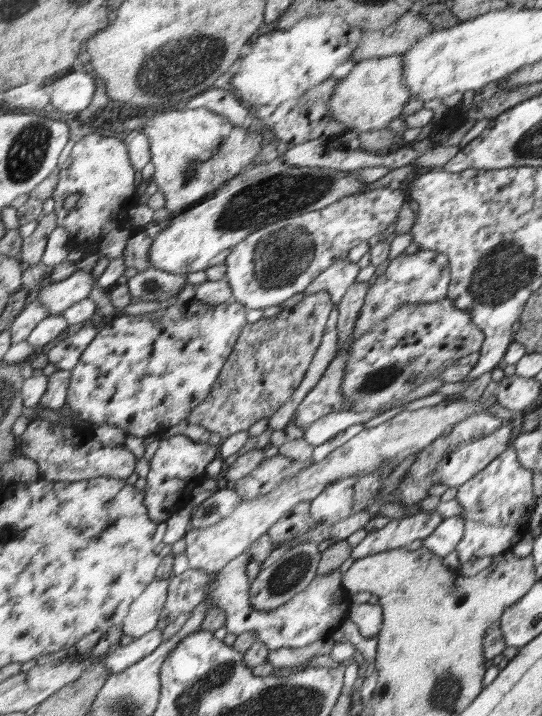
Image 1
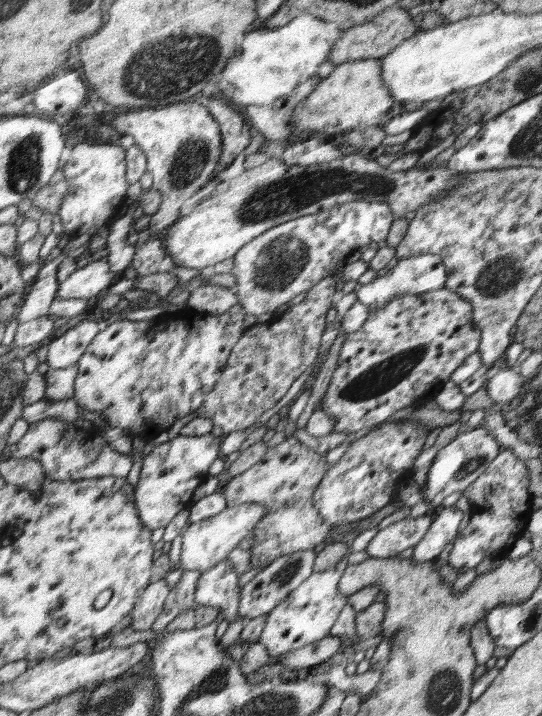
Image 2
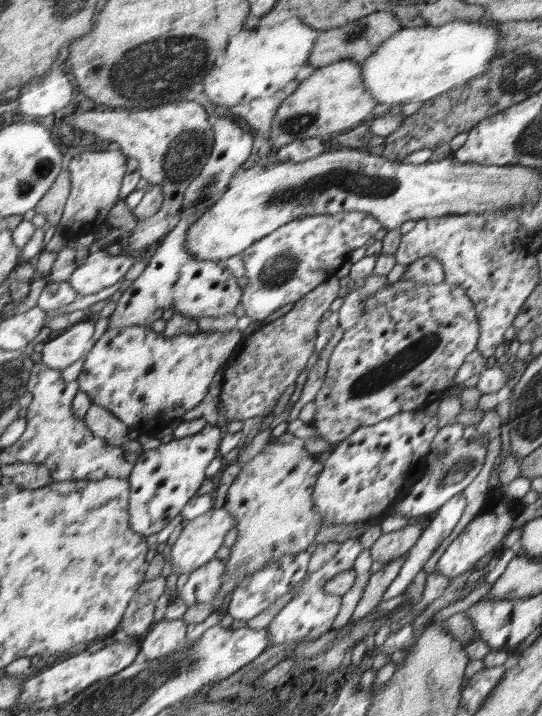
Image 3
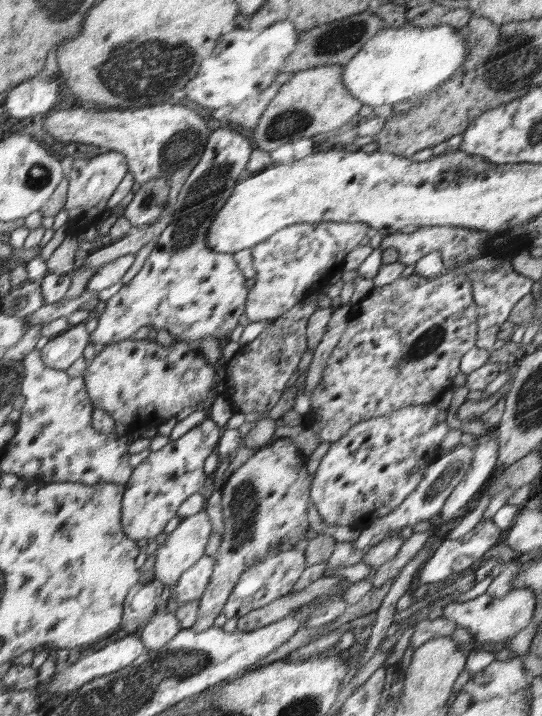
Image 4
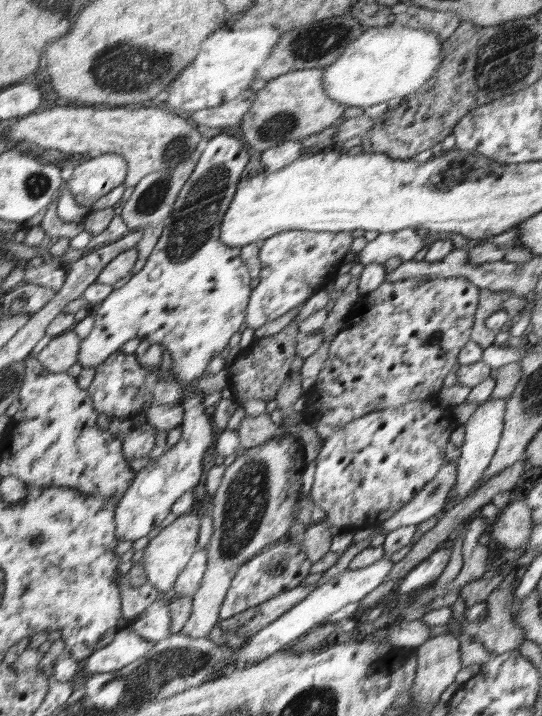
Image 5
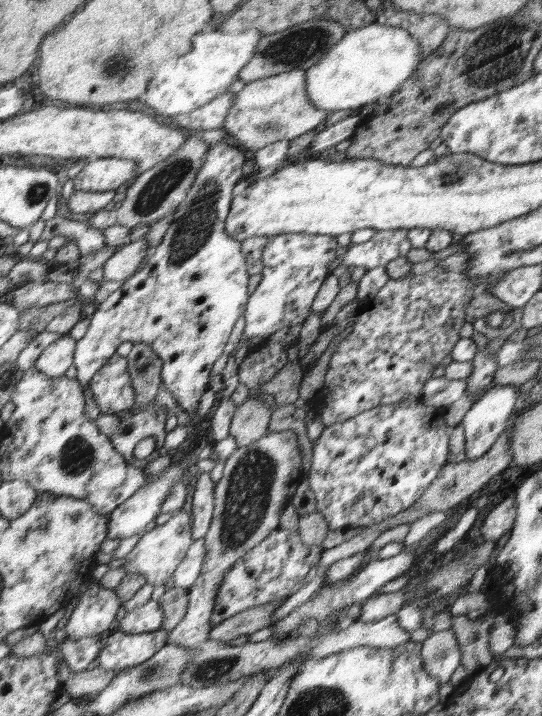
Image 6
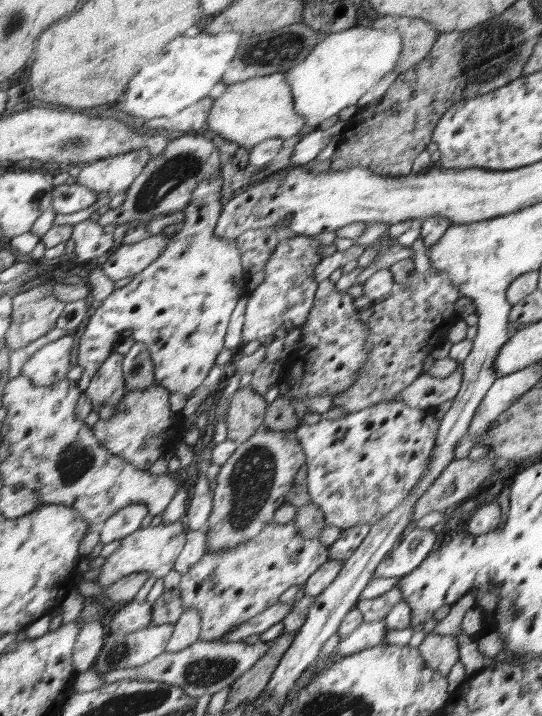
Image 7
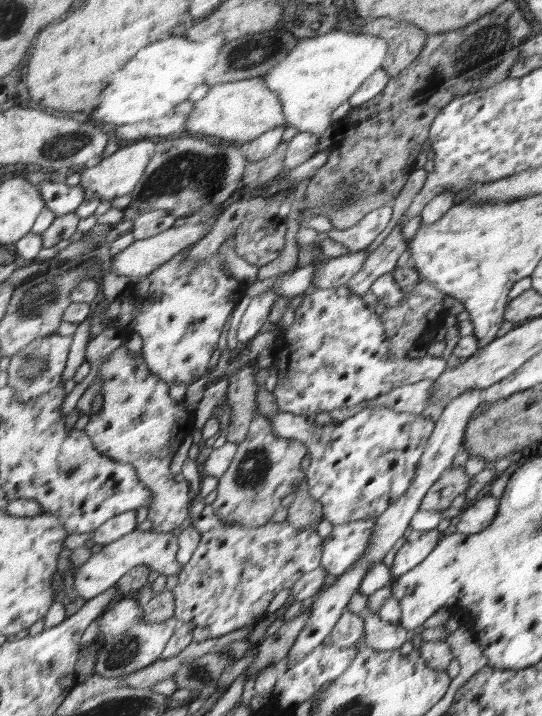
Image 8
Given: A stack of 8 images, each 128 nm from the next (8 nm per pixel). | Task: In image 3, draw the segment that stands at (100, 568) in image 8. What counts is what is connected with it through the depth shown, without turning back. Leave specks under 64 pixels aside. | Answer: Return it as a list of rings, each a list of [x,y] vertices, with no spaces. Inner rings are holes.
[[[223,507],[212,508],[207,513],[187,521],[186,526],[178,535],[177,541],[172,545],[170,552],[172,573],[180,575],[192,572],[208,561],[214,560],[215,552],[223,545],[226,533],[236,525],[238,525],[238,518]]]

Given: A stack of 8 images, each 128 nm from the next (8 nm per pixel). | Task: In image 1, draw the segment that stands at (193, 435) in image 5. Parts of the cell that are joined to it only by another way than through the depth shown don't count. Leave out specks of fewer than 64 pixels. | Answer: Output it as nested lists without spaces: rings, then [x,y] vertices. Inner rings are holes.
[[[180,429],[166,434],[160,440],[158,449],[149,461],[150,469],[146,477],[146,503],[148,515],[156,522],[167,520],[191,499],[193,490],[205,479],[204,469],[218,457],[219,447],[197,442],[183,435]]]

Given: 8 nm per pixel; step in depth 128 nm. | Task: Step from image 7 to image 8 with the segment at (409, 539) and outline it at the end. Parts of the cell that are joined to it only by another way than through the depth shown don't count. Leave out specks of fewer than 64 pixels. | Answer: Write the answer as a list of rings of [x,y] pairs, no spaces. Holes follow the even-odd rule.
[[[412,529],[408,537],[398,545],[398,552],[390,568],[391,574],[397,579],[420,564],[420,561],[424,560],[438,544],[439,533],[438,529],[425,531]]]

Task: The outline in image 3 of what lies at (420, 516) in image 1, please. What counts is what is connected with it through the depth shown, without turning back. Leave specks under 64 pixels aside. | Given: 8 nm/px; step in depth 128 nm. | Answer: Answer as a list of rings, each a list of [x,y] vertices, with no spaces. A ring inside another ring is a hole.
[[[422,524],[406,525],[390,533],[382,533],[369,548],[373,561],[389,562],[407,553],[422,534]]]

